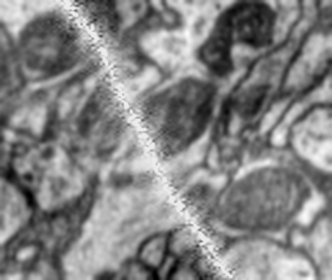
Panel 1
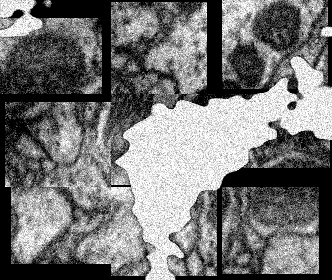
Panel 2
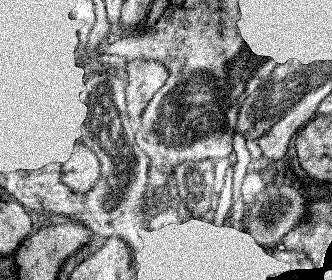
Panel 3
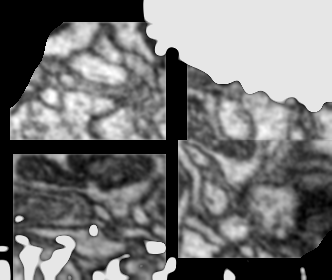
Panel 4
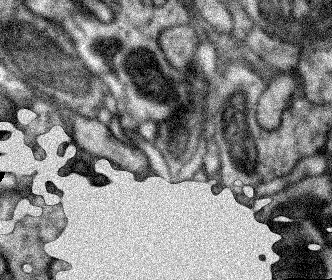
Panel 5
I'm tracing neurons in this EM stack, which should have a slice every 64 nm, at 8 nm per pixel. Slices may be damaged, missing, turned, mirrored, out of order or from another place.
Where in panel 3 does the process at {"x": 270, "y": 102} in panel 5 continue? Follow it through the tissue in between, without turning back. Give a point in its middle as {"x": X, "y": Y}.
{"x": 82, "y": 171}

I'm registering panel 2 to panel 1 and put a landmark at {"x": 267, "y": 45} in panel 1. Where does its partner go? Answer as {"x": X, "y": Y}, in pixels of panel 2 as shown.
{"x": 292, "y": 45}

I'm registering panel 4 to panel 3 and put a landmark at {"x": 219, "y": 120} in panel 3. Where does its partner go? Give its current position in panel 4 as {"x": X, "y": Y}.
{"x": 103, "y": 185}

